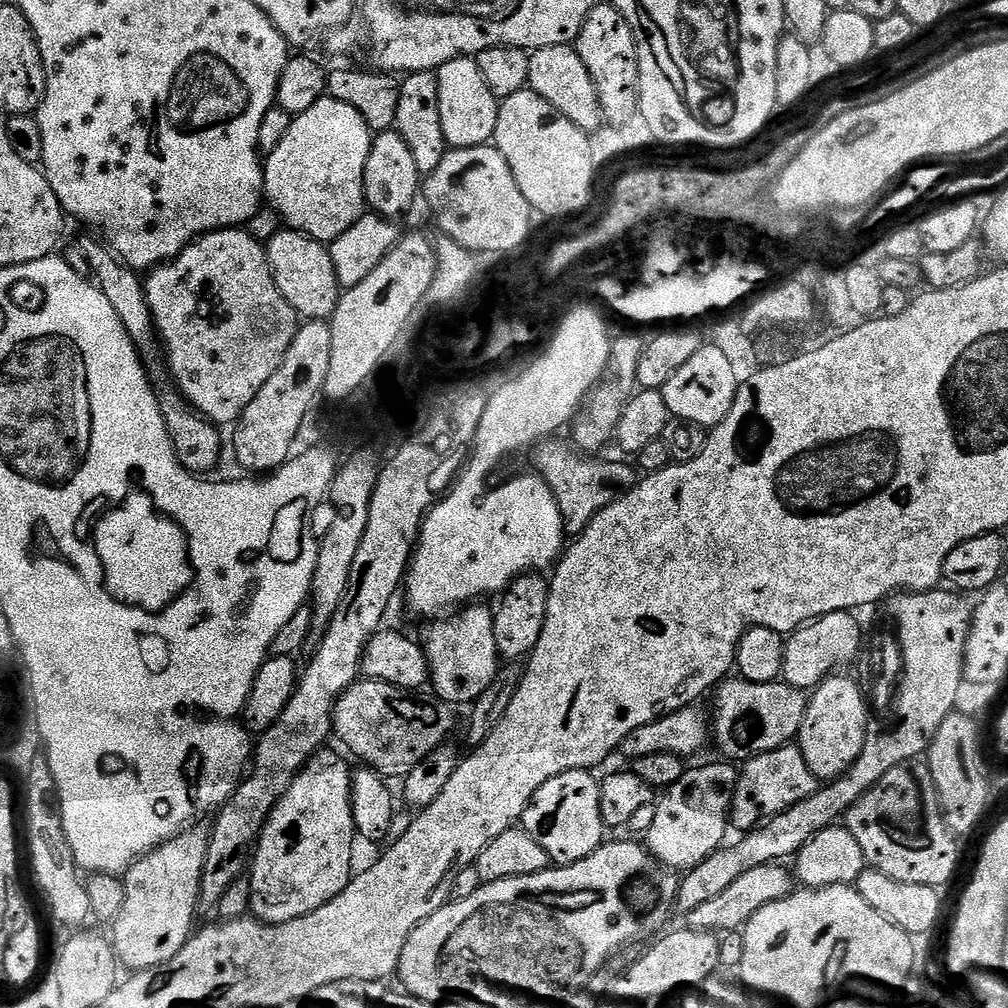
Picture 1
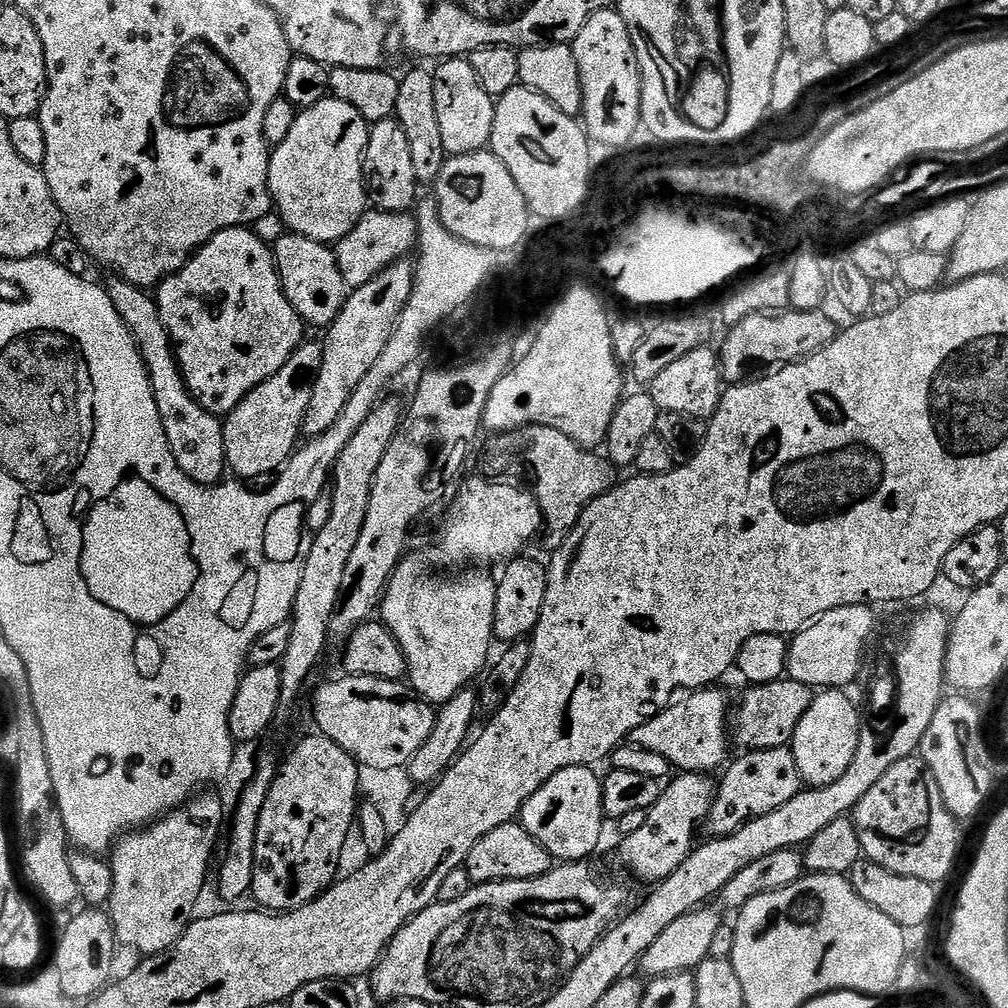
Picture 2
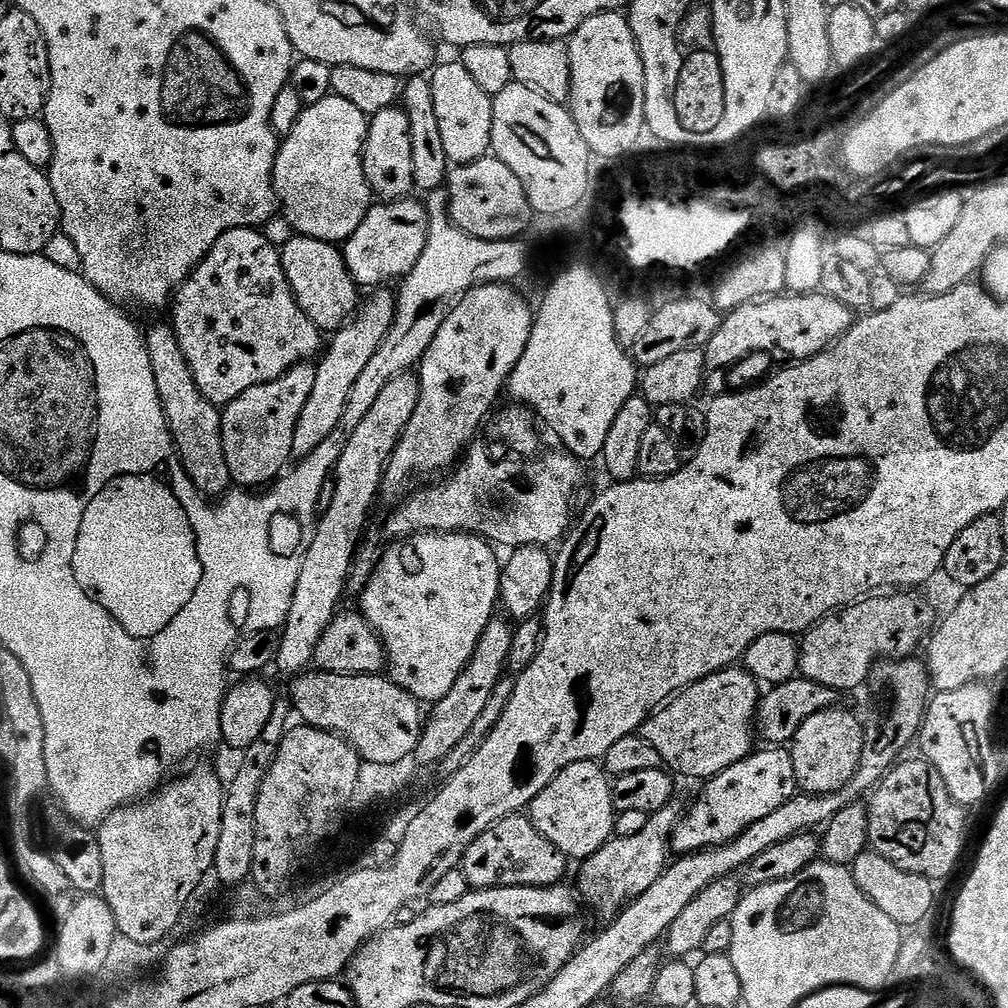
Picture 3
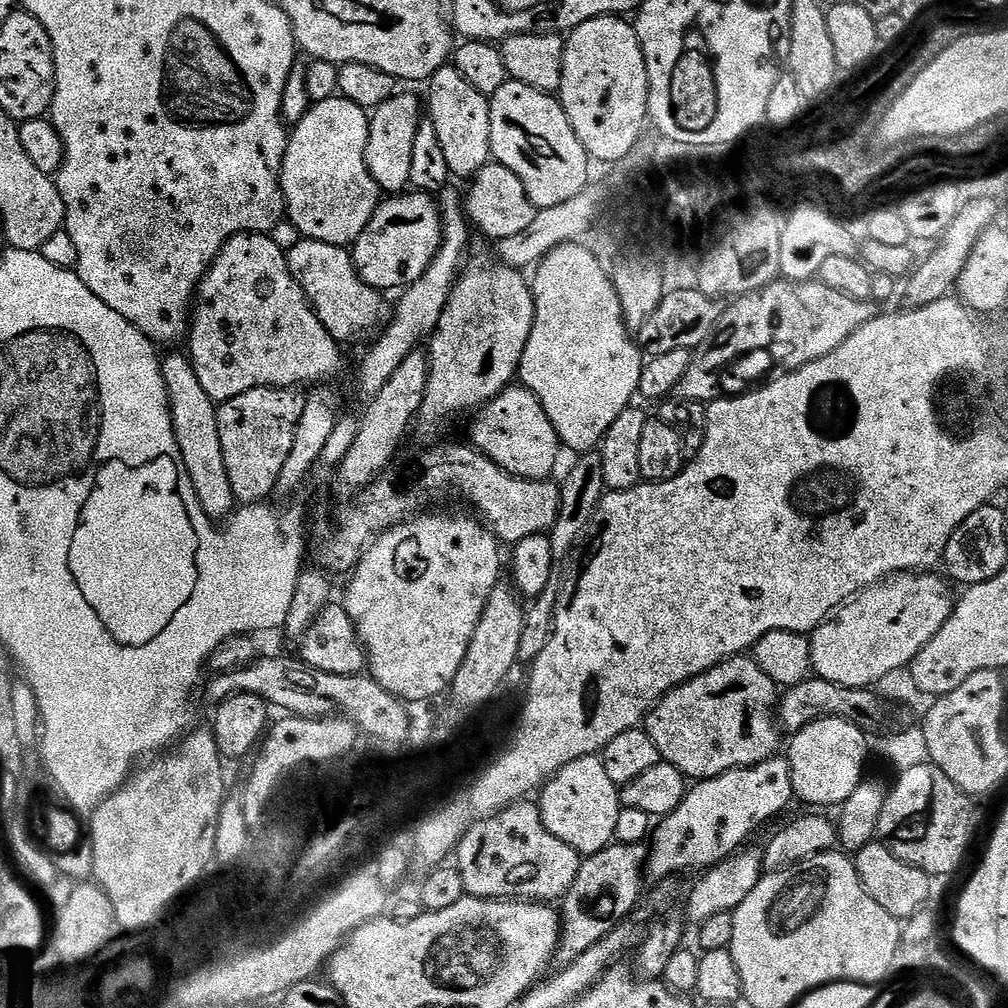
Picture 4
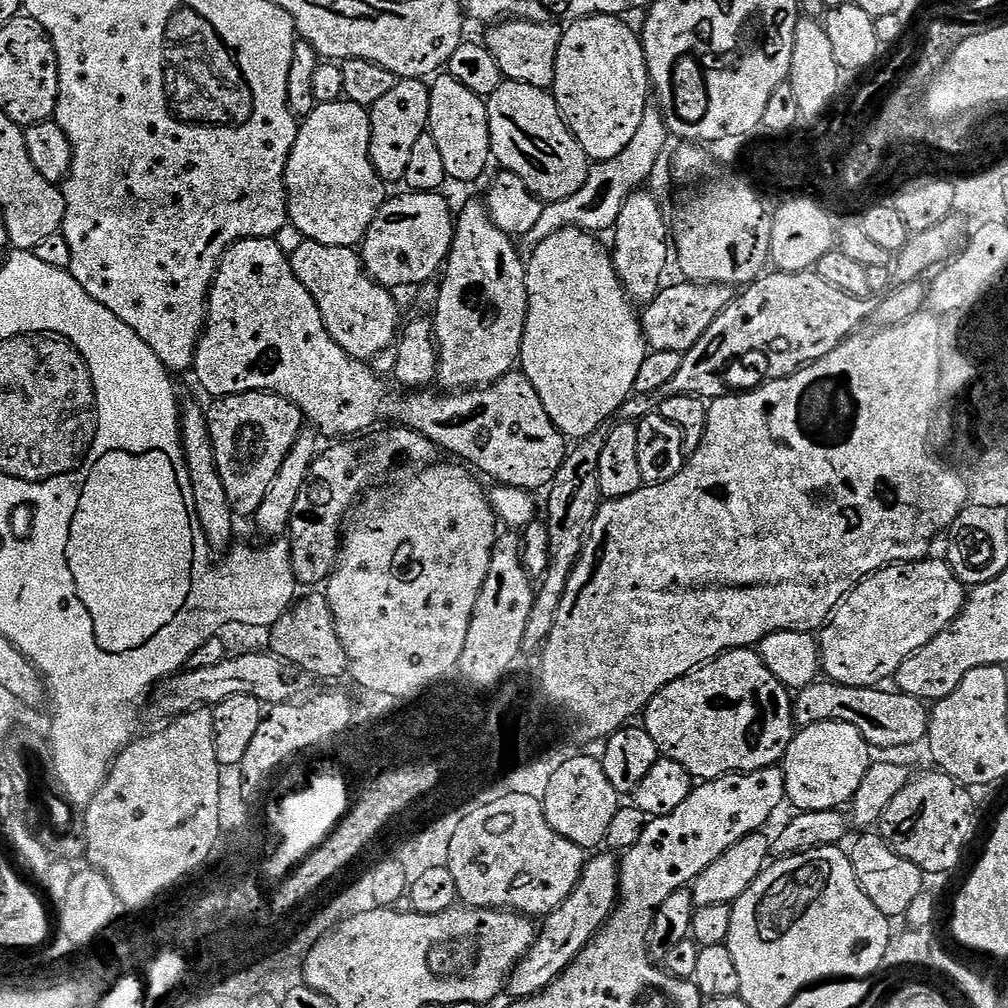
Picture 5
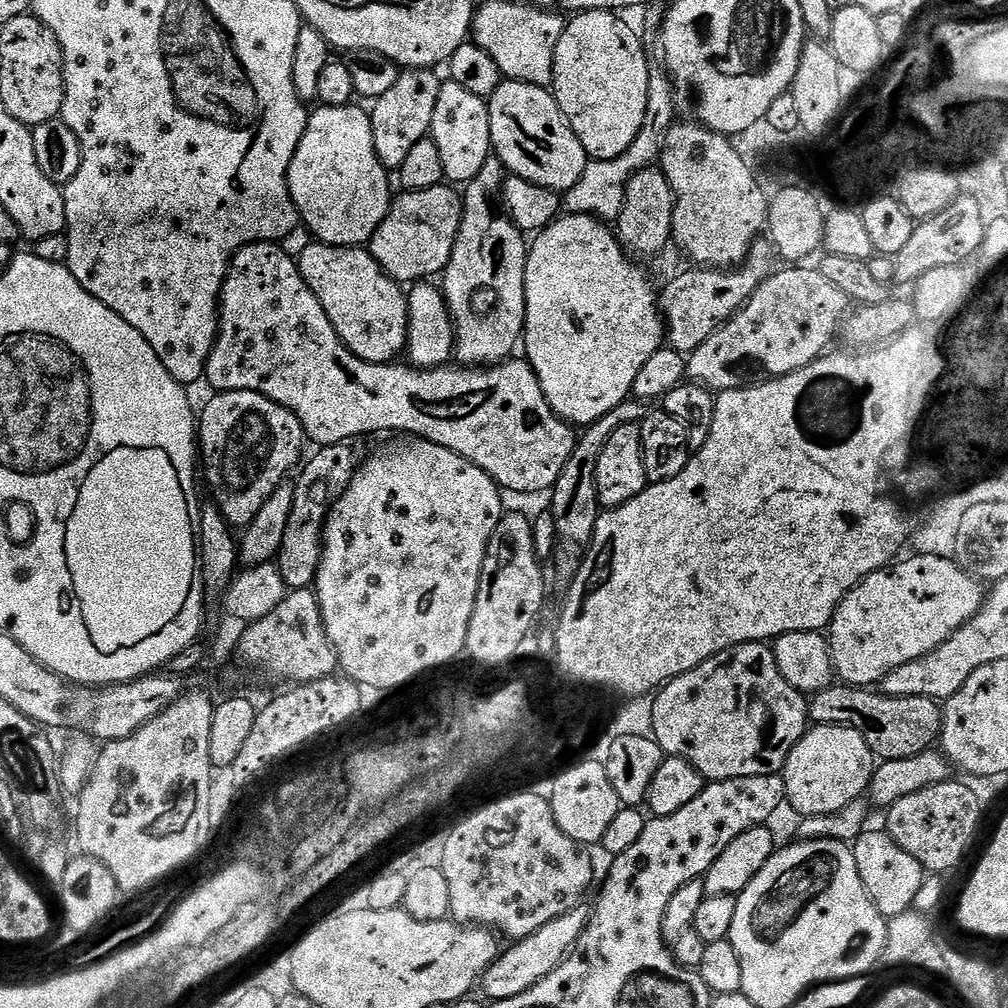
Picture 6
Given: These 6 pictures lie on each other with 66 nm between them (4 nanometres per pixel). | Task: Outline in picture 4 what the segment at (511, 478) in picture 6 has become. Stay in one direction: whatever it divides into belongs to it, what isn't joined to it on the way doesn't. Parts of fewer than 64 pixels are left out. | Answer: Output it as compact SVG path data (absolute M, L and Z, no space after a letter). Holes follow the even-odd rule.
M242 232L238 236L231 236L222 246L222 250L216 255L216 261L212 267L204 273L200 279L200 286L196 290L194 297L194 307L190 312L190 331L186 336L187 355L190 357L194 370L198 374L198 382L202 382L202 390L210 394L210 398L217 402L223 402L234 398L238 394L246 394L246 390L251 388L296 388L304 386L300 384L312 384L310 386L320 386L323 380L328 380L340 368L340 348L341 345L322 326L322 322L316 316L316 311L309 304L302 286L290 274L288 257L285 252L272 241L271 235L259 232ZM523 386L505 388L479 409L471 420L471 447L494 461L503 472L527 480L544 480L553 475L551 472L555 470L556 459L560 456L562 438L530 389Z

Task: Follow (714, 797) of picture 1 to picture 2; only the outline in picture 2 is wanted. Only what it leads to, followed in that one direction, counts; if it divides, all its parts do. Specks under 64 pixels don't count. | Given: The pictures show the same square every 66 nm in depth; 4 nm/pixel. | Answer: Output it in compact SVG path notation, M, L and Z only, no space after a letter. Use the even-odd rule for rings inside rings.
M686 772L677 775L675 778L667 781L666 787L661 791L658 802L654 802L654 806L648 809L646 814L646 826L642 826L642 830L637 830L635 834L623 837L620 844L620 860L637 876L640 880L645 880L648 886L655 886L664 880L670 874L674 874L674 870L678 870L678 866L682 866L682 862L686 862L686 858L691 854L694 845L697 843L696 823L707 821L708 812L712 808L712 799L716 797L717 781L711 775L701 774L699 772Z

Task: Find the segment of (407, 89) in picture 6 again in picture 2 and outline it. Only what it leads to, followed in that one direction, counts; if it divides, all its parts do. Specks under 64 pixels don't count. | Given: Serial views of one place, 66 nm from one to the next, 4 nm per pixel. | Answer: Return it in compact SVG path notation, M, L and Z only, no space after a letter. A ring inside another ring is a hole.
M393 118L371 125L364 147L364 183L373 209L382 212L408 212L417 203L418 181L410 158L410 141L400 121Z

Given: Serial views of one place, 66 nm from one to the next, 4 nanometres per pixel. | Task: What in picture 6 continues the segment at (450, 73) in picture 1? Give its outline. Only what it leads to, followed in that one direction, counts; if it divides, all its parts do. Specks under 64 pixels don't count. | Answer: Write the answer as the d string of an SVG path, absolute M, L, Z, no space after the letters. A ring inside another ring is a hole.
M451 82L441 83L438 106L434 106L430 139L438 146L438 154L442 157L445 181L456 186L467 186L478 170L486 166L488 157L493 155L487 99L470 94L470 90L465 90L463 86Z

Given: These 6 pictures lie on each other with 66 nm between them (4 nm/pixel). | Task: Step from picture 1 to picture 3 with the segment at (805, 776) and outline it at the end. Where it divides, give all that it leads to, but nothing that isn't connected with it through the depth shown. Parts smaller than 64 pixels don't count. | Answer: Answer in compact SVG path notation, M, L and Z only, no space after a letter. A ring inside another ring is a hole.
M764 746L764 749L754 750L742 762L734 762L722 774L713 776L711 780L703 785L700 797L692 804L692 809L685 811L676 823L676 828L672 832L671 851L676 854L687 854L689 852L701 852L704 848L717 848L723 844L728 844L738 834L742 834L754 822L761 818L766 818L769 814L774 814L778 806L782 806L791 796L797 795L798 789L794 778L794 762L791 751L784 746Z

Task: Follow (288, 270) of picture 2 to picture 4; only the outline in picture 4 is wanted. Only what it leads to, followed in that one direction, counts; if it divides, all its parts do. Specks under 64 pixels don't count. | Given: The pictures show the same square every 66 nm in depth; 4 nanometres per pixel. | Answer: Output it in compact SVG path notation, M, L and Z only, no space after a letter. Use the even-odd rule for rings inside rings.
M301 238L298 246L294 246L286 255L290 274L298 282L298 286L302 286L322 326L326 326L328 333L337 342L352 340L363 332L375 333L381 327L385 319L384 300L380 297L383 295L366 282L362 282L362 278L356 273L351 251L347 247Z

